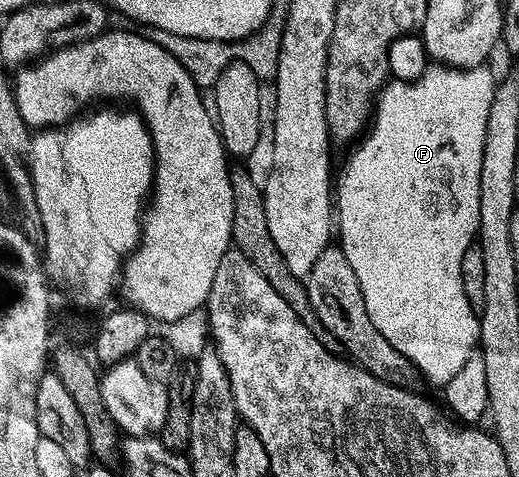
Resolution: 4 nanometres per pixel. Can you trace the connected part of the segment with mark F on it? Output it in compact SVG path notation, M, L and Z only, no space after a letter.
M441 64L435 65L433 68L427 69L426 73L422 75L420 80L411 81L409 84L403 84L401 81L394 80L389 84L382 86L380 93L376 98L376 105L372 110L372 124L374 120L374 127L369 127L366 139L359 144L354 150L354 155L350 158L350 163L342 170L342 175L337 175L336 178L336 234L342 237L340 242L340 248L344 252L344 256L348 260L348 264L352 268L352 272L356 276L356 280L360 284L360 292L364 296L364 304L366 305L366 311L368 316L372 320L374 327L378 329L380 336L387 341L387 344L397 353L401 355L405 361L409 362L411 367L415 371L418 370L427 378L430 382L435 382L438 388L445 387L448 380L452 380L452 376L456 376L456 372L460 372L460 368L464 368L464 360L468 360L468 356L475 353L476 347L478 346L478 319L479 315L470 307L470 298L466 295L466 286L462 283L462 261L466 258L466 249L469 248L470 242L475 241L478 225L480 224L480 168L482 167L482 157L484 156L484 136L486 135L486 129L488 128L488 108L492 104L494 99L494 91L496 89L496 77L490 70L486 70L485 65L477 66L471 70L455 70L453 68L447 68Z

